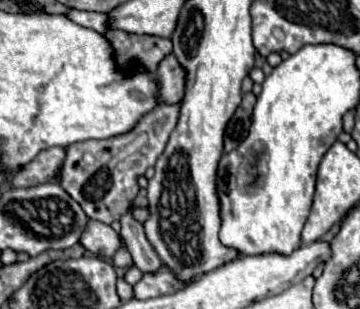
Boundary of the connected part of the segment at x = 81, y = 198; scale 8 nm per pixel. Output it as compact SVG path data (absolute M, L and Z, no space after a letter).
M158 104L152 112L144 114L142 120L126 134L112 136L108 140L86 140L66 148L66 160L60 174L60 186L82 206L88 218L112 224L118 220L134 196L138 194L138 178L154 166L156 158L162 154L170 132L178 120L178 104L166 106Z

